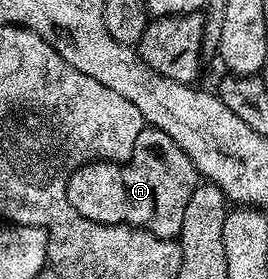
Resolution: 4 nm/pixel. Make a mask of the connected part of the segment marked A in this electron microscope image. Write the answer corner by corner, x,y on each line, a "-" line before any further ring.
144,125
143,130
137,136
137,144
133,144
133,152
126,162
120,164
118,162
87,162
84,166
79,166
72,172
67,181
67,199
69,204
81,216
85,216
85,220
93,220
100,222
106,226
132,226
135,230
144,230
157,238
178,239
181,232
181,224
185,221
185,208
189,205
189,196
193,196
196,186
200,185
201,175
195,169
193,160
189,160
189,156
185,156
185,152
181,148
177,148
177,144
173,140
173,136
165,136
165,132
161,132
155,126

